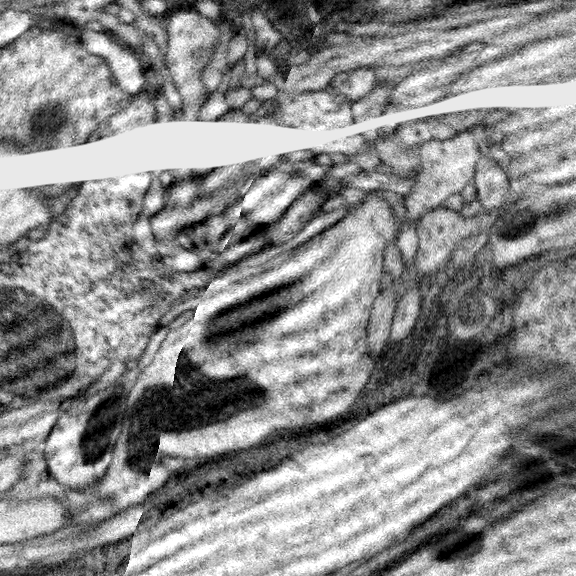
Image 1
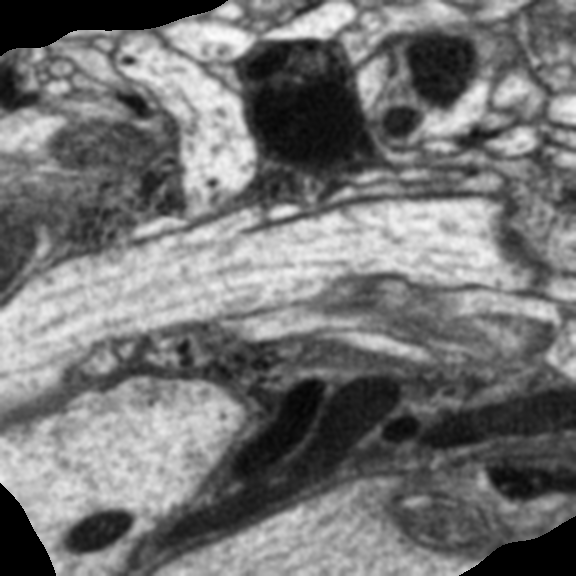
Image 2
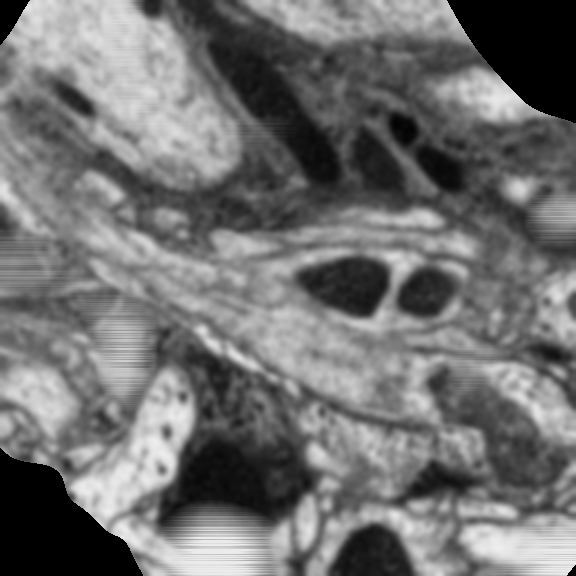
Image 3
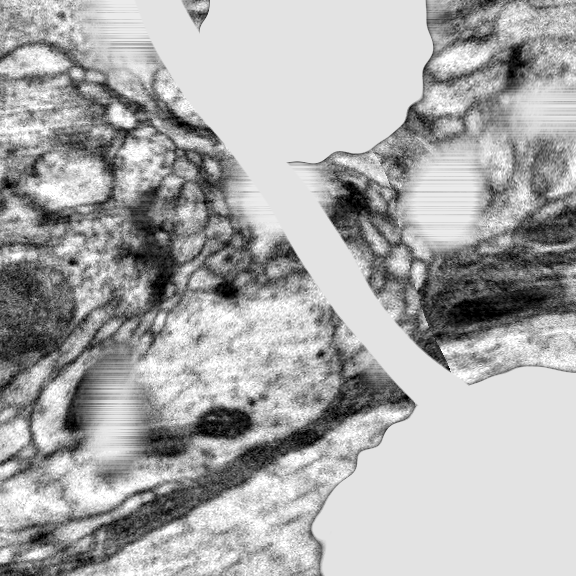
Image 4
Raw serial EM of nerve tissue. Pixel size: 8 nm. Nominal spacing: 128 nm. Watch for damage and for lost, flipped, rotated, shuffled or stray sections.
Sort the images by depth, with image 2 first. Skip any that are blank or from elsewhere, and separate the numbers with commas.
2, 3, 1, 4

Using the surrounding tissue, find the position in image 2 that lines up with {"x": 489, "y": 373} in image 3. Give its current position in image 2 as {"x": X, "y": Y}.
{"x": 548, "y": 265}

